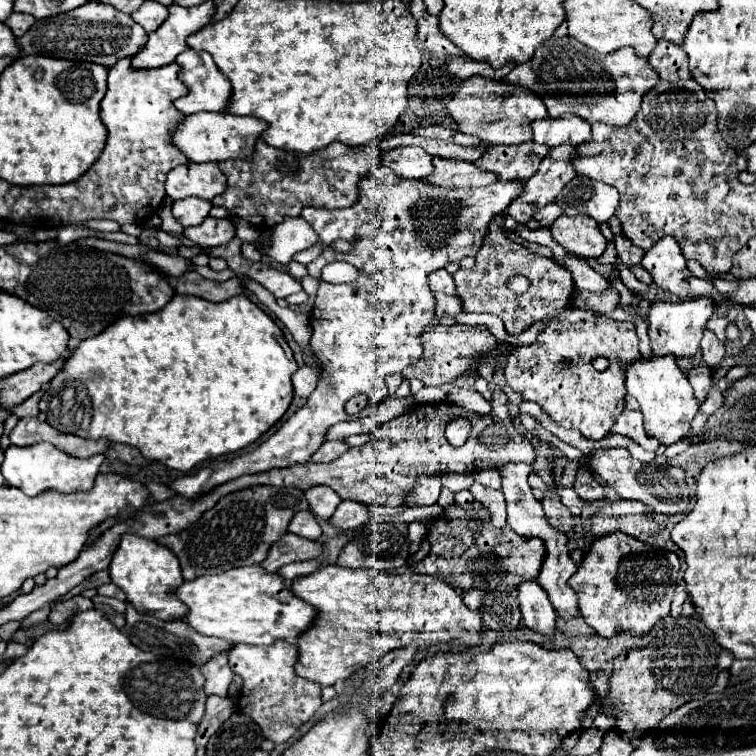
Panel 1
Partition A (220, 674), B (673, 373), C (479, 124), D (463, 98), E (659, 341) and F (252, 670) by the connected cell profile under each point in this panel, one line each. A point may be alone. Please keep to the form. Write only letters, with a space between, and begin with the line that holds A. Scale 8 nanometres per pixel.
A
B
C D
E
F

